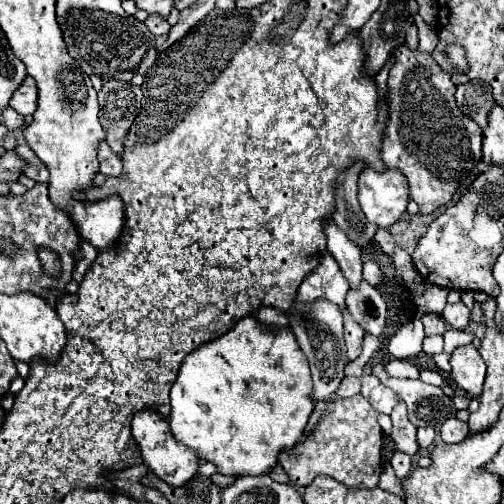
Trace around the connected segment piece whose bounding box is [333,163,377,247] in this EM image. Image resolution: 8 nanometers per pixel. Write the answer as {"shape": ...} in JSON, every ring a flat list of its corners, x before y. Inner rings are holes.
{"shape":[[355,163,353,169,349,169,347,173,343,173,339,177,339,185,337,185,337,211,333,215,333,223,337,223,337,227,359,247,369,245,375,239,377,233,377,225,369,223,365,219,365,215,361,213,359,207,359,199,357,199,357,177,361,173,361,163]]}

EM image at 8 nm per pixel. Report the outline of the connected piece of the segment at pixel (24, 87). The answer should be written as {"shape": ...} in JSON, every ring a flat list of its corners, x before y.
{"shape":[[29,75,25,77,25,81,13,93,9,105,21,115,31,115,37,109,37,87,35,87,33,77]]}

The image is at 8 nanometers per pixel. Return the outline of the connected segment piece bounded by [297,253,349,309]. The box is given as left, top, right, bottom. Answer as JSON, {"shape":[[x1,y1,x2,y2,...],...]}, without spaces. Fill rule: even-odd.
{"shape":[[325,253,321,257,321,265,303,279,297,293,297,301,313,303,315,299,325,299,339,305,339,309,345,309,347,293,349,293,347,279,343,277,337,261,329,253]]}

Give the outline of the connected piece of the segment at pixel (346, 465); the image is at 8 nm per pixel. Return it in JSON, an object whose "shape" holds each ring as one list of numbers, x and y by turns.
{"shape":[[353,395,349,399,337,397,335,401,327,401,327,405,329,405,329,409,321,413,315,431,305,433,305,437,295,447,281,451,279,465,289,475,291,483,297,485,299,489,307,487,317,475,329,475,329,477,333,477,333,479,349,485,349,487,365,487,365,489,377,487,379,477,383,473,383,463,385,463,383,461,383,453,381,453,381,447,383,447,383,431,381,431,381,427,377,423,379,413,361,395]]}

